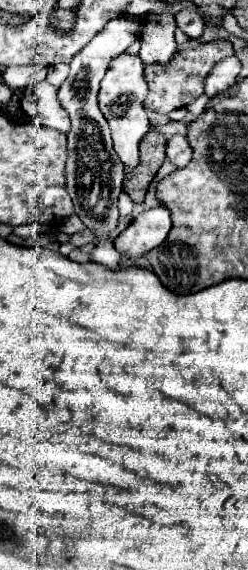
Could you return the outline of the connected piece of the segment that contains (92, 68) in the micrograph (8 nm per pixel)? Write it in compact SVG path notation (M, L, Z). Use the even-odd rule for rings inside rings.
M121 16L109 22L109 26L101 30L101 34L97 34L83 50L75 54L75 58L71 60L71 72L67 80L63 82L63 88L59 88L59 100L71 116L71 132L67 134L67 140L69 140L67 144L69 148L67 192L75 204L75 214L95 234L95 238L101 238L101 240L95 240L91 262L101 264L105 268L119 268L119 260L121 260L121 254L115 250L109 234L117 228L117 220L119 220L117 198L123 188L125 166L113 150L109 126L99 110L97 94L99 94L99 82L105 76L105 70L111 58L123 54L127 46L131 46L139 38L139 28L141 26L137 24L137 20L129 16Z

